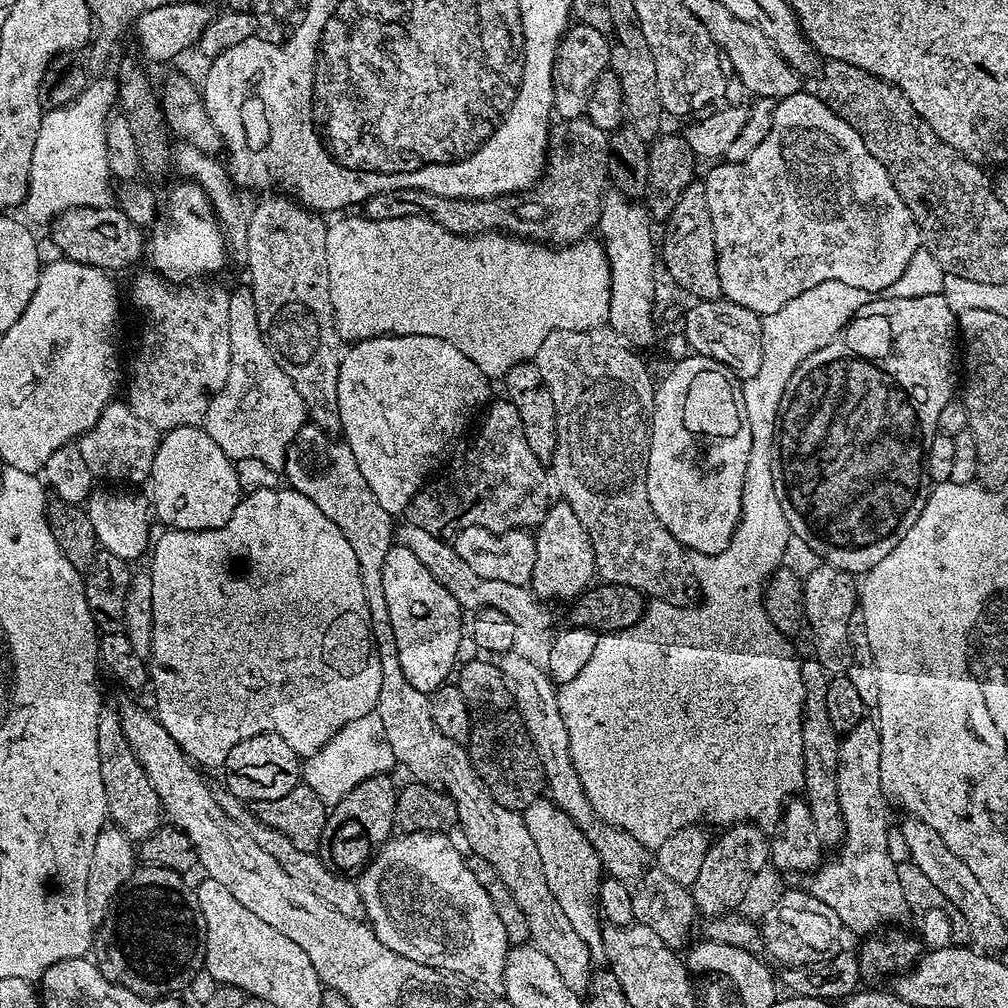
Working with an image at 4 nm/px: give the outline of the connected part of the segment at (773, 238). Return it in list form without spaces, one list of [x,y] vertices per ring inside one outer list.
[[[807,90],[790,94],[786,98],[776,101],[774,110],[774,126],[770,126],[770,134],[762,141],[762,146],[737,164],[727,162],[717,163],[708,172],[708,177],[702,180],[706,202],[710,202],[710,222],[714,222],[714,246],[716,247],[716,261],[718,262],[718,282],[723,299],[734,302],[738,306],[746,306],[746,310],[754,310],[760,317],[766,317],[782,310],[786,302],[798,298],[798,294],[806,294],[806,290],[814,290],[814,286],[822,286],[822,282],[846,282],[846,286],[854,286],[858,290],[869,294],[884,294],[910,266],[910,258],[922,246],[920,227],[910,214],[906,202],[898,194],[886,166],[866,150],[866,142],[862,142],[860,135],[852,129],[846,121],[838,118],[834,110],[830,110],[821,102],[819,95],[812,96]]]

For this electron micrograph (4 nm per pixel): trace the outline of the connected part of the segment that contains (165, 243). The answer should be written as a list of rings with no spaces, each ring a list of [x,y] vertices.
[[[183,182],[176,184],[168,192],[168,208],[166,204],[166,216],[168,212],[168,224],[157,223],[150,232],[150,260],[157,273],[169,282],[188,282],[195,276],[208,276],[211,272],[220,272],[224,268],[224,232],[225,229],[215,212],[212,211],[212,203],[206,198],[204,191],[196,184]]]

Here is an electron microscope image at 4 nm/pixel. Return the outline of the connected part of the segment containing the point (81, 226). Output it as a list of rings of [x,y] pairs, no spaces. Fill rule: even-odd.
[[[115,206],[107,208],[71,208],[56,217],[50,225],[52,244],[59,255],[79,264],[89,264],[116,274],[119,268],[128,268],[146,256],[146,232],[141,225],[130,222],[126,214]]]

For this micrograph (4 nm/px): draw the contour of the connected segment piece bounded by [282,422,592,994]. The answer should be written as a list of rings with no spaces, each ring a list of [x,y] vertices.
[[[305,423],[298,430],[292,445],[284,456],[284,466],[282,469],[283,479],[287,487],[293,488],[295,492],[306,494],[330,522],[334,522],[346,534],[346,542],[354,549],[354,558],[358,558],[358,570],[362,574],[362,586],[366,590],[366,606],[370,610],[370,630],[372,640],[376,643],[376,653],[378,662],[382,666],[382,690],[378,690],[378,702],[376,703],[376,713],[378,718],[382,718],[382,730],[386,734],[386,742],[390,750],[394,750],[394,758],[397,765],[409,772],[411,779],[418,784],[431,784],[434,788],[439,788],[445,792],[454,802],[458,828],[469,846],[468,849],[473,855],[482,857],[506,883],[506,888],[514,897],[514,902],[522,909],[522,914],[526,915],[529,923],[531,943],[535,945],[550,962],[557,967],[558,974],[565,980],[566,986],[575,992],[585,993],[588,985],[591,984],[592,956],[589,954],[589,947],[586,942],[579,937],[574,926],[571,925],[570,918],[563,913],[562,906],[559,905],[550,886],[546,883],[546,874],[542,867],[542,858],[539,857],[538,846],[534,843],[529,830],[526,827],[523,815],[509,810],[501,804],[496,804],[494,798],[488,793],[484,783],[480,781],[480,776],[474,770],[474,766],[468,757],[468,749],[458,742],[450,742],[438,726],[434,726],[434,717],[430,714],[429,693],[410,686],[410,681],[406,679],[406,674],[402,674],[402,666],[398,662],[398,642],[394,642],[394,626],[390,626],[390,606],[386,606],[386,594],[382,590],[382,562],[386,562],[386,554],[394,543],[394,520],[393,513],[382,510],[378,506],[378,498],[366,486],[366,478],[362,478],[362,470],[358,470],[358,462],[354,462],[354,454],[350,446],[344,443],[343,439],[335,435],[323,432],[317,424]]]

